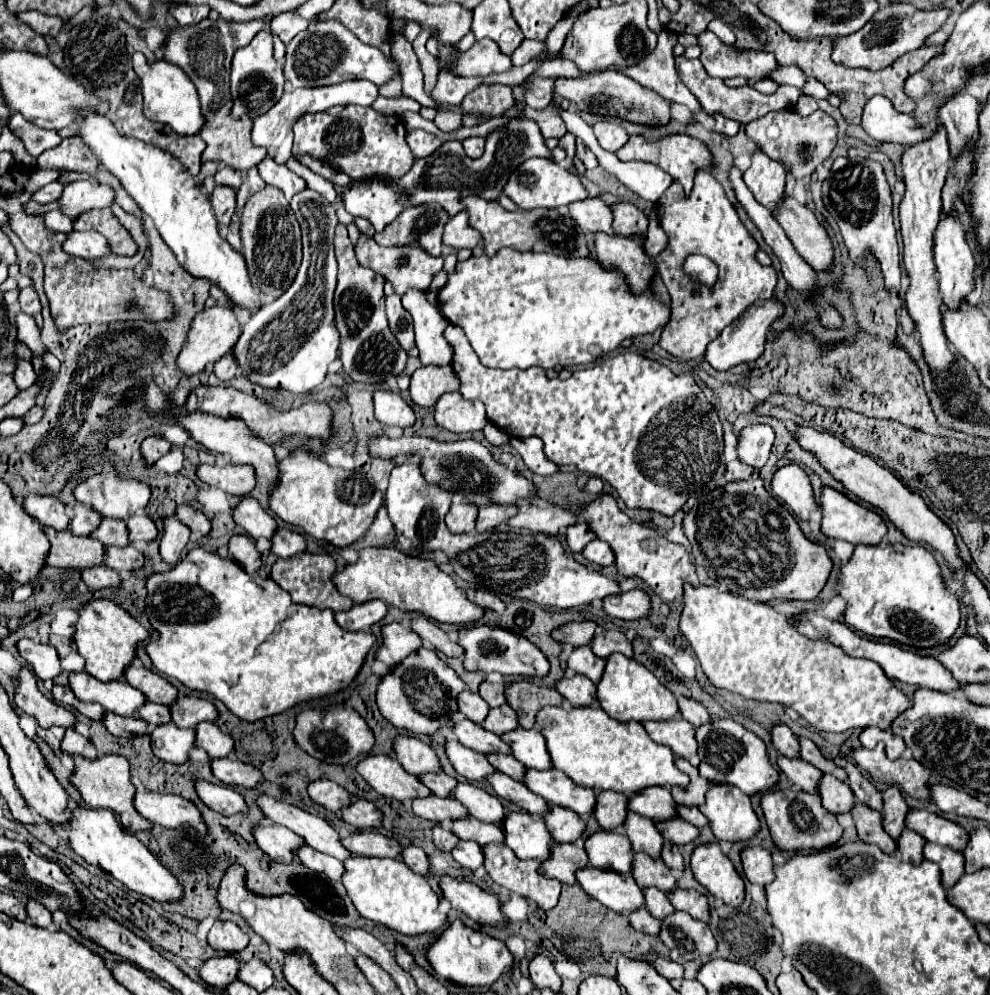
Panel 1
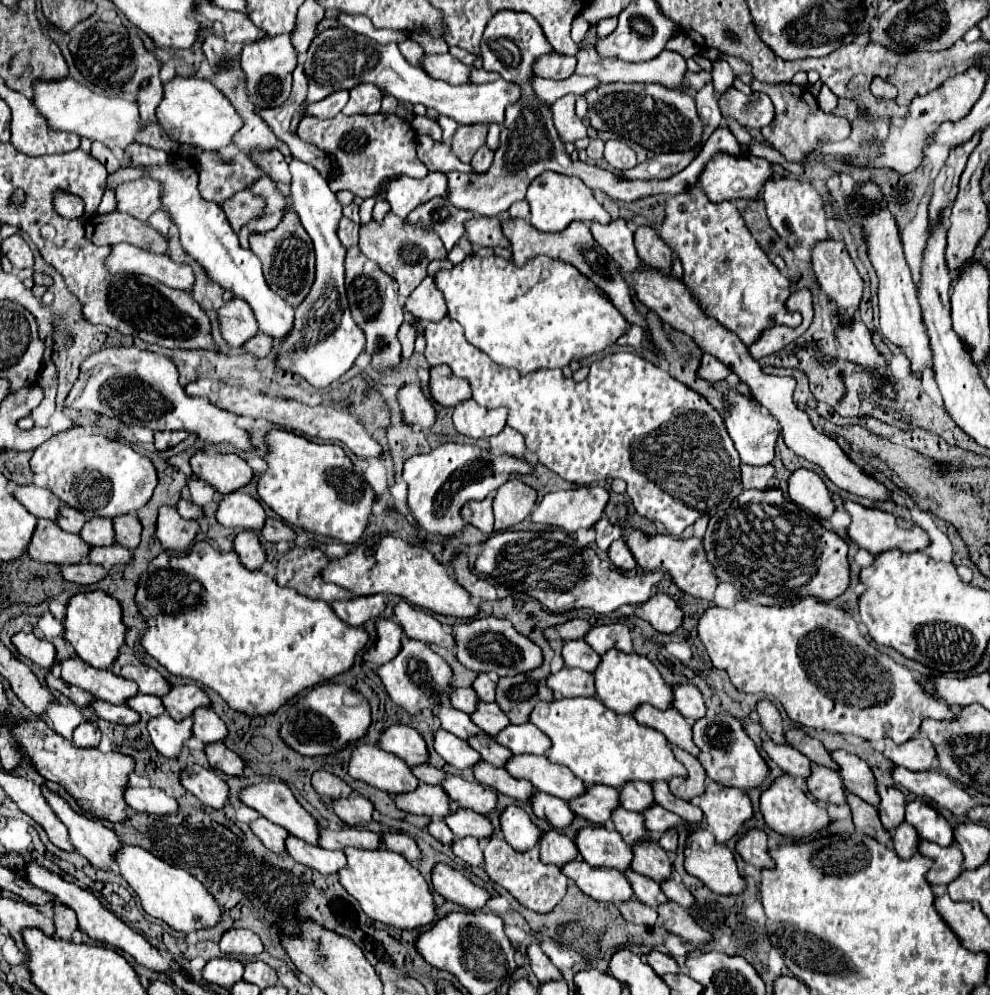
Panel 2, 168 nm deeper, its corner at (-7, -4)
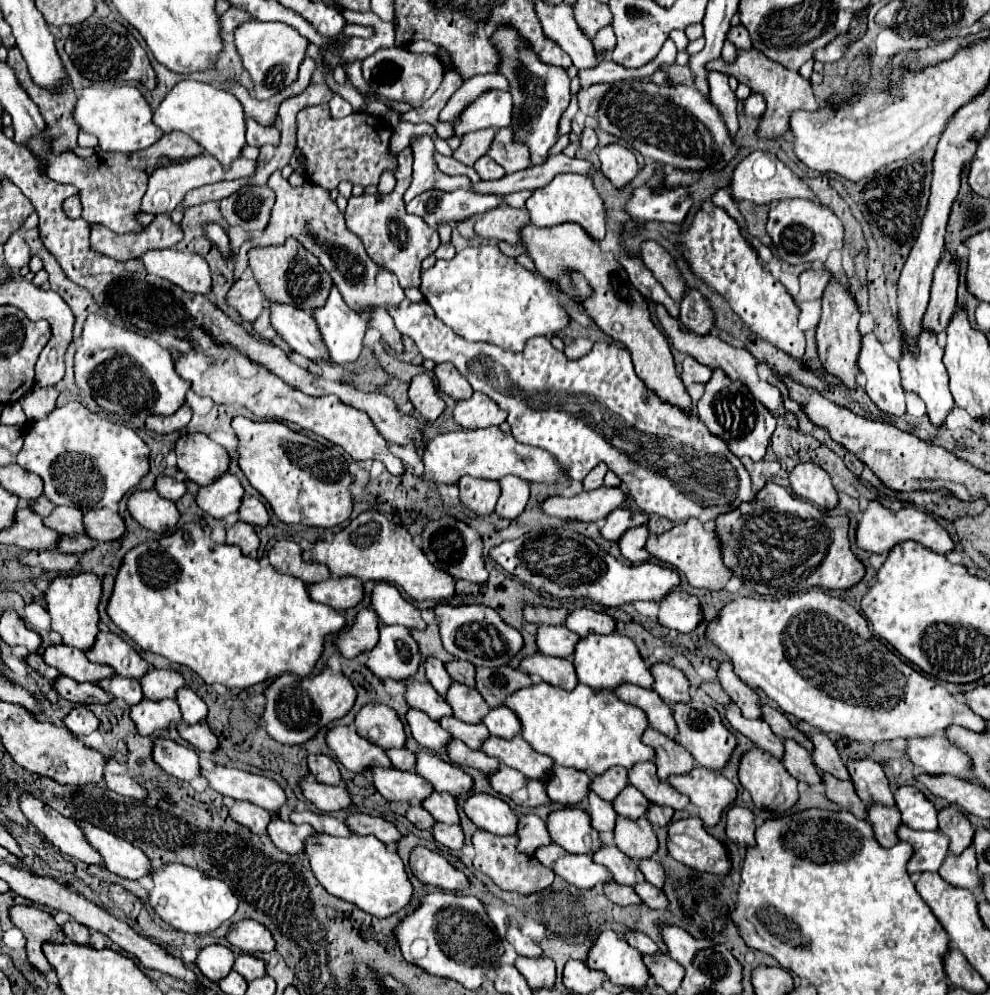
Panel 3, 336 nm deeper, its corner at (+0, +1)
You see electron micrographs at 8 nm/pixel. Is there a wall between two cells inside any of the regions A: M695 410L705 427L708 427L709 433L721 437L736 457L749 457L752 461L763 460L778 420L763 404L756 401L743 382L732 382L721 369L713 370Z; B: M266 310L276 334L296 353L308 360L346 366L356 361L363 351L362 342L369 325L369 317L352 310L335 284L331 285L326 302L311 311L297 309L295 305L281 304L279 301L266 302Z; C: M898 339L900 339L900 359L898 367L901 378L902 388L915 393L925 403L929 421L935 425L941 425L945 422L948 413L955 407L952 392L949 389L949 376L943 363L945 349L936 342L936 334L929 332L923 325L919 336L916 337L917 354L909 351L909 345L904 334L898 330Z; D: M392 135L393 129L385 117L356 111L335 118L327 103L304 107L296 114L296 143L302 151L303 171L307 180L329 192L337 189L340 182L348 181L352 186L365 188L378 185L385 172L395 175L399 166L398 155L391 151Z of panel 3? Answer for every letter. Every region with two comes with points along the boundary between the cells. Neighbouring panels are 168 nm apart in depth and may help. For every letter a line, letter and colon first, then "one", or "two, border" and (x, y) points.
A: one
B: two, border (311, 311), (311, 316), (329, 361)
C: one
D: one

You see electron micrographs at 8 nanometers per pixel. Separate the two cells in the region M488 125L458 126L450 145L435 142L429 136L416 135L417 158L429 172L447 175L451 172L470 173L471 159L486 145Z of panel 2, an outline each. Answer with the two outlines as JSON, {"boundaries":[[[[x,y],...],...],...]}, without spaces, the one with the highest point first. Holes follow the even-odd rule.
{"boundaries":[[[[488,125],[458,126],[456,134],[452,136],[450,148],[458,160],[470,164],[477,150],[486,145]]],[[[416,135],[417,158],[429,172],[442,173],[447,175],[451,172],[470,173],[473,167],[464,164],[453,154],[450,145],[444,142],[435,142],[429,136]]]]}

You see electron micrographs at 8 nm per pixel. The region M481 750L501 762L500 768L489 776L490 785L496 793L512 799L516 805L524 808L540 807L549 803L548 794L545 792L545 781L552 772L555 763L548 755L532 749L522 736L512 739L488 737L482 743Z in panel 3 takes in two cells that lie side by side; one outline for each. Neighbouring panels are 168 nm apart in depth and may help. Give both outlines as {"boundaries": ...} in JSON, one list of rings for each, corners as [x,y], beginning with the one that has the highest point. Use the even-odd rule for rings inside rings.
{"boundaries":[[[[522,736],[512,739],[488,737],[482,743],[481,750],[486,755],[499,759],[501,764],[537,781],[545,782],[555,766],[553,759],[532,749]]],[[[504,764],[489,776],[490,785],[496,793],[506,796],[524,808],[540,807],[549,803],[545,782],[529,779],[520,771]]]]}

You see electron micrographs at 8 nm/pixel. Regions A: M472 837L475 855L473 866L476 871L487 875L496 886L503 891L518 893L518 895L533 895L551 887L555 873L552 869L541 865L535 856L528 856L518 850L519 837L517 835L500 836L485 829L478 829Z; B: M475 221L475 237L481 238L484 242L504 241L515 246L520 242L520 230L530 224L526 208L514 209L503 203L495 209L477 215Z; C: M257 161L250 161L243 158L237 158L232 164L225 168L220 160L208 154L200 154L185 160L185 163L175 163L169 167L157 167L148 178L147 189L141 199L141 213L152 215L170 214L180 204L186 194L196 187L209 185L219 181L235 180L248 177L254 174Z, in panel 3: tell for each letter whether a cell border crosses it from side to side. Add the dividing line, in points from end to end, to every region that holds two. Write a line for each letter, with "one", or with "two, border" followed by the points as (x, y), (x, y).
A: one
B: one
C: one

